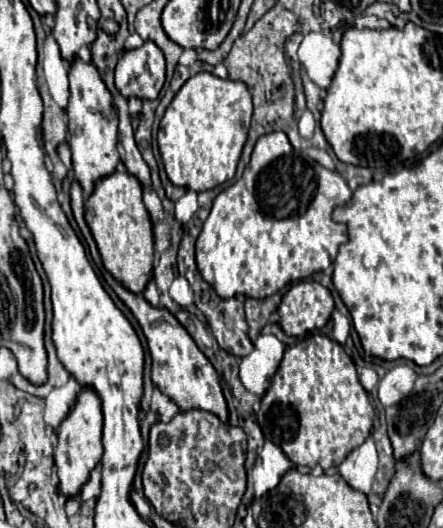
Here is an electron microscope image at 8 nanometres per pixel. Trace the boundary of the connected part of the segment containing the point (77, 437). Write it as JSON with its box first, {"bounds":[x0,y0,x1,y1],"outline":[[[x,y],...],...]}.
{"bounds":[55,387,103,497],"outline":[[[83,387],[75,407],[67,415],[67,419],[57,429],[57,447],[55,447],[55,465],[59,475],[59,491],[65,497],[77,495],[83,483],[89,479],[95,465],[101,461],[103,445],[101,445],[101,427],[103,427],[103,413],[101,401],[91,387]]]}

